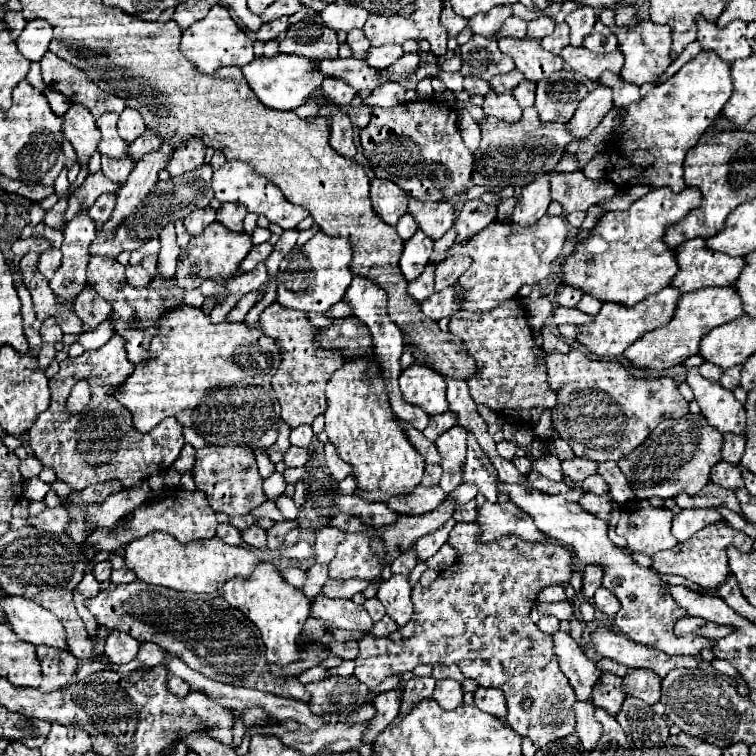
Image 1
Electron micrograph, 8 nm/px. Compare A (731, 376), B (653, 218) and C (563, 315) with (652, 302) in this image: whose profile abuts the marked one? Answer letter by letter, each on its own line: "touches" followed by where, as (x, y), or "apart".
A: apart
B: touches (638, 301)
C: touches (586, 322)

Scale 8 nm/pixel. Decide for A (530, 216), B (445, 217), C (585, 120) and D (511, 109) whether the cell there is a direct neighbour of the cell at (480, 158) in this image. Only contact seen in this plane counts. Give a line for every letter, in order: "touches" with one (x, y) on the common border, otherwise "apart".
A: touches (535, 178)
B: apart
C: touches (569, 132)
D: touches (503, 119)

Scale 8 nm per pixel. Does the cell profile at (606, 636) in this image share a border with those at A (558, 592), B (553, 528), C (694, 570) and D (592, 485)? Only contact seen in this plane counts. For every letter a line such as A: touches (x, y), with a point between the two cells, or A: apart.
A: apart
B: touches (652, 647)
C: apart
D: apart

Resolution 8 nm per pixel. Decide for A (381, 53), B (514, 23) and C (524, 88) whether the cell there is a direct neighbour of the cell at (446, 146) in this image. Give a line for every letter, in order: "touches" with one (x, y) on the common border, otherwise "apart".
A: apart
B: apart
C: apart

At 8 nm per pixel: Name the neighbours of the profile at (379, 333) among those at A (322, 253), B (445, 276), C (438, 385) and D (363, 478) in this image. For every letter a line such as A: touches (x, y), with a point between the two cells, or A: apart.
A: touches (347, 288)
B: apart
C: touches (408, 401)
D: touches (385, 388)

